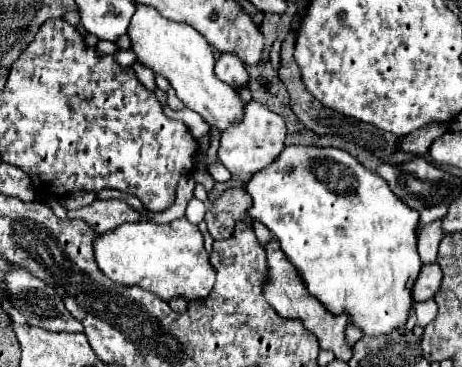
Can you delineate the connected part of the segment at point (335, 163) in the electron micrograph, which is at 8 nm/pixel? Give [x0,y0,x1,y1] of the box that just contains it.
[244,145,420,335]

